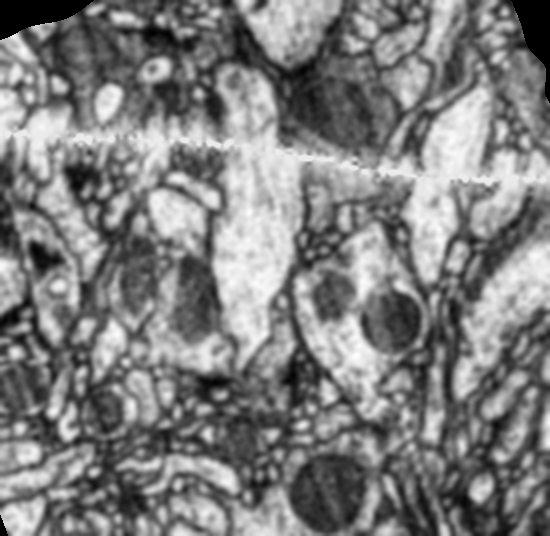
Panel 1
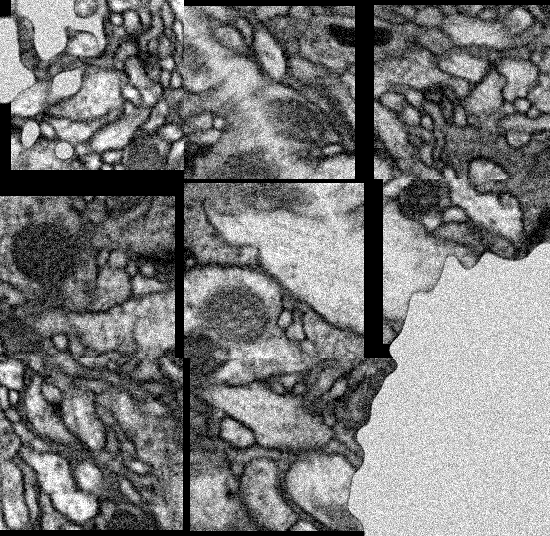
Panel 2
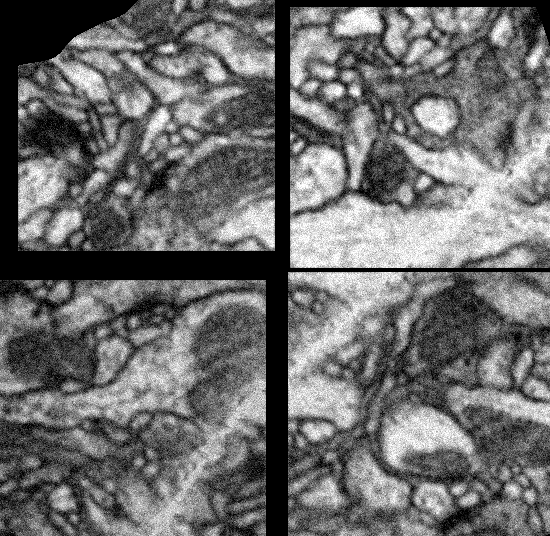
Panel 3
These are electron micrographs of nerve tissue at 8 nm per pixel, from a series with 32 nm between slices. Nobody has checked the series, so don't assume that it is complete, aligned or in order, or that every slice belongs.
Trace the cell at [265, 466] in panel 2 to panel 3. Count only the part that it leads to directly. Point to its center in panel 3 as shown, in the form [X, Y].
[378, 498]

